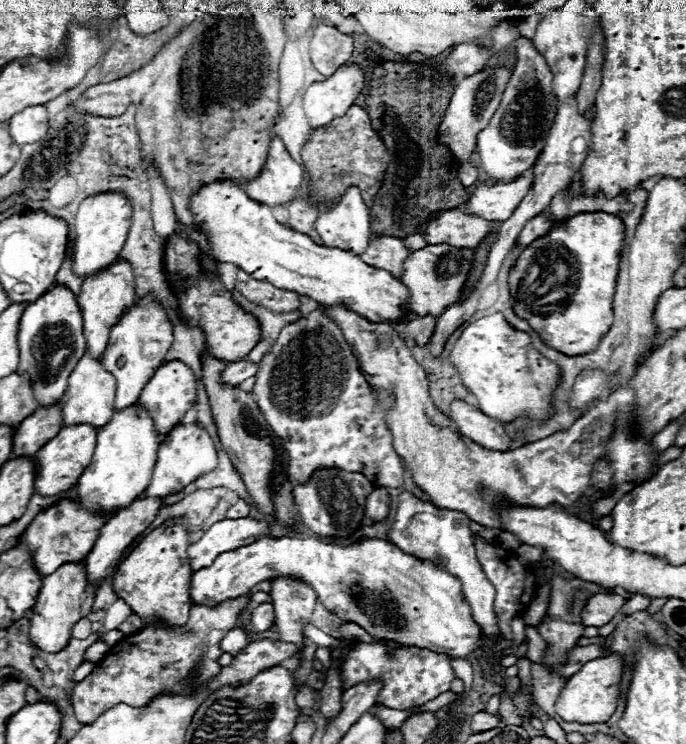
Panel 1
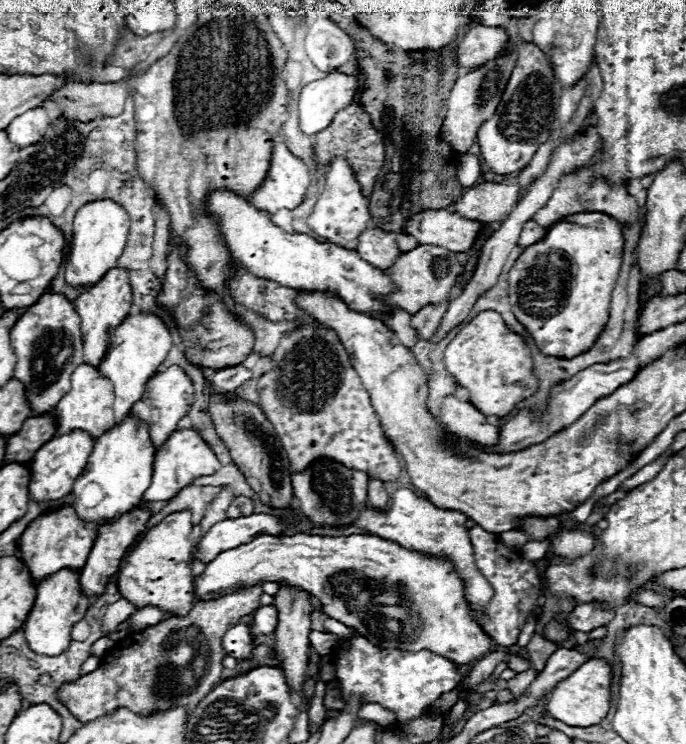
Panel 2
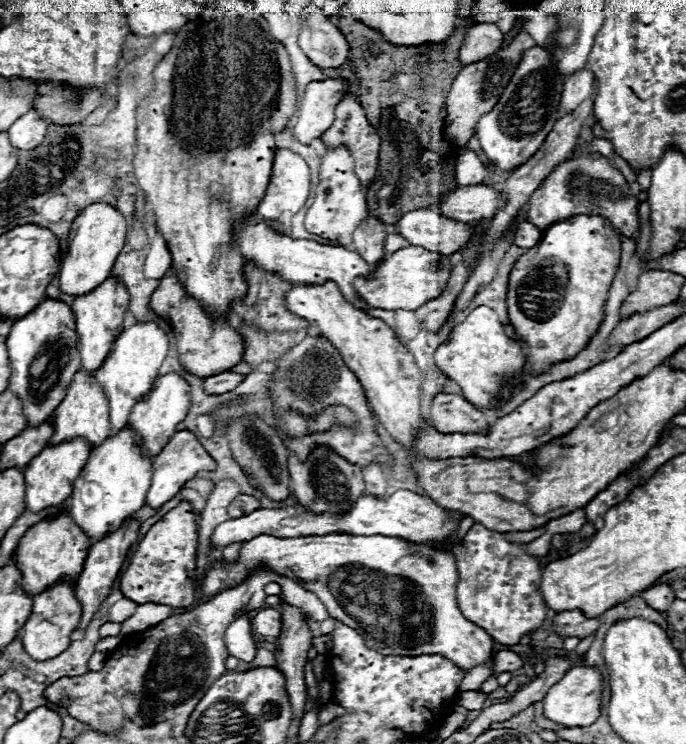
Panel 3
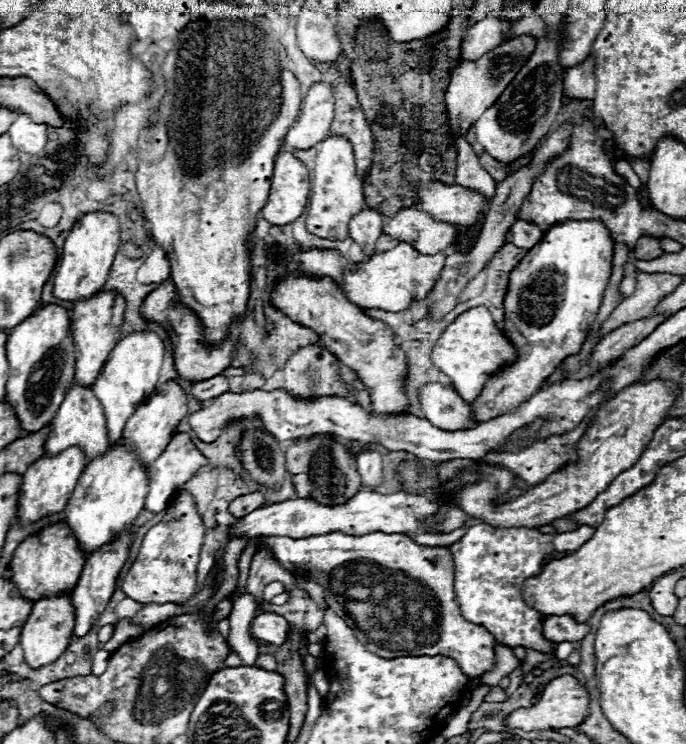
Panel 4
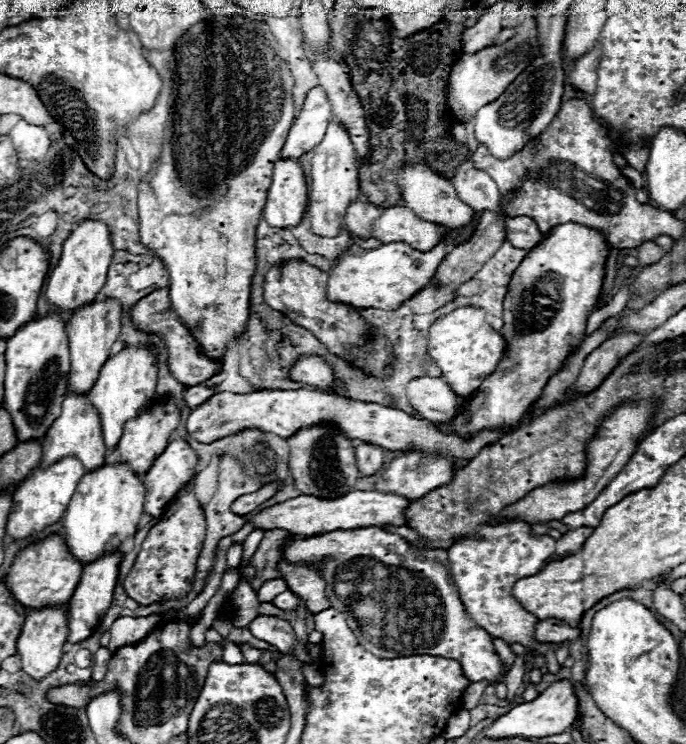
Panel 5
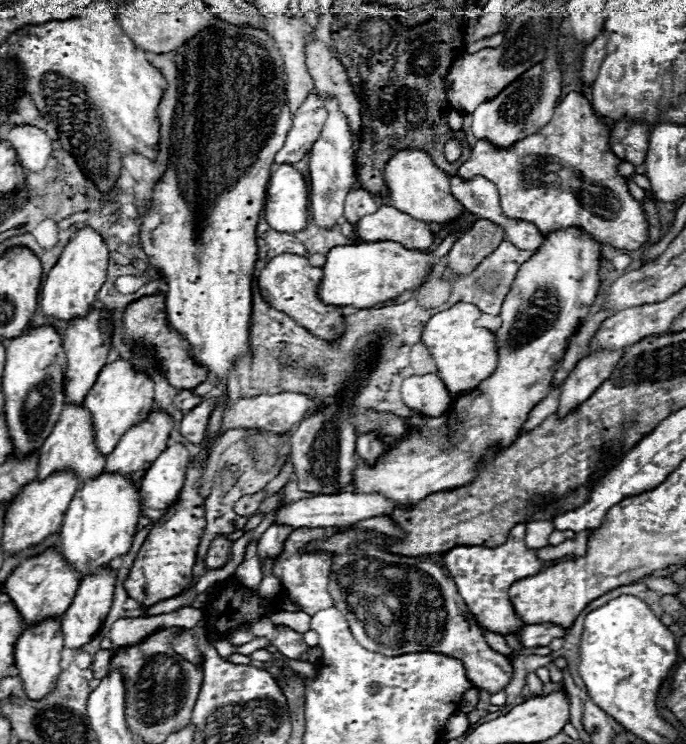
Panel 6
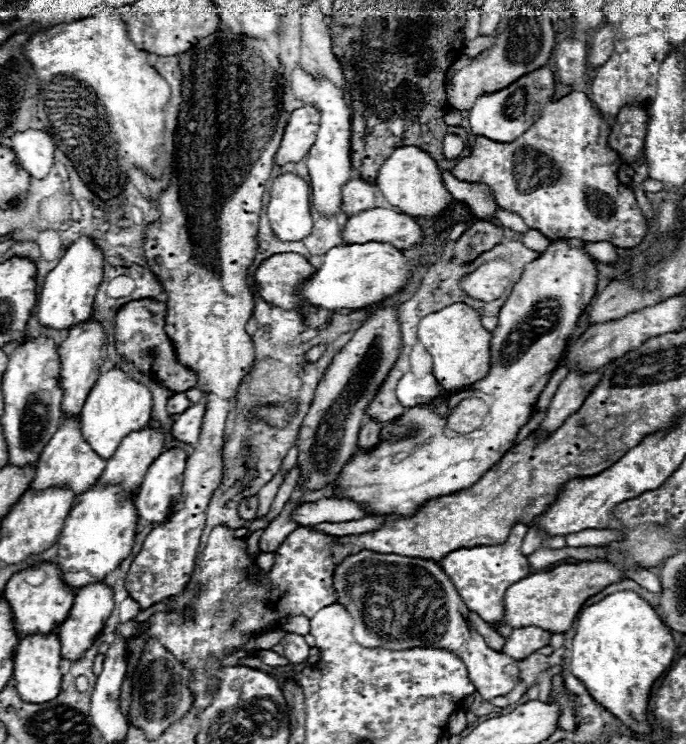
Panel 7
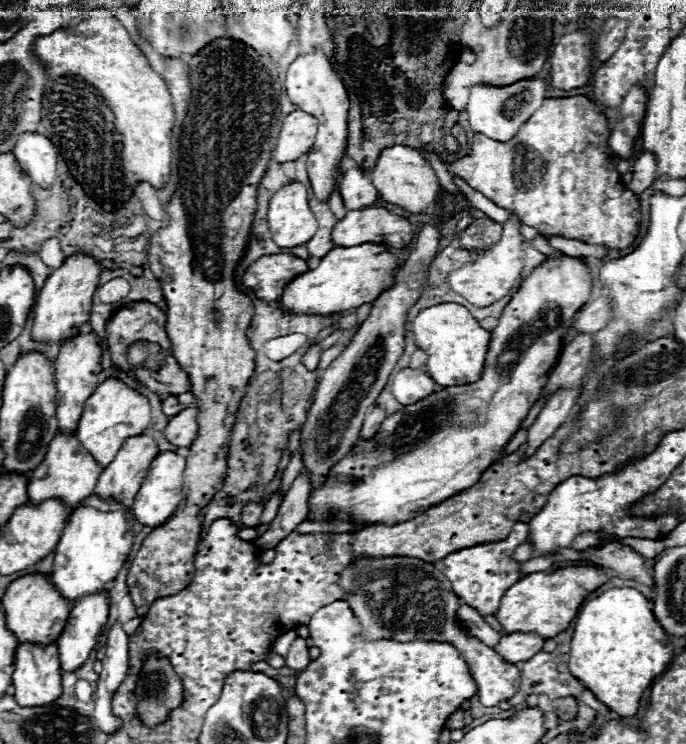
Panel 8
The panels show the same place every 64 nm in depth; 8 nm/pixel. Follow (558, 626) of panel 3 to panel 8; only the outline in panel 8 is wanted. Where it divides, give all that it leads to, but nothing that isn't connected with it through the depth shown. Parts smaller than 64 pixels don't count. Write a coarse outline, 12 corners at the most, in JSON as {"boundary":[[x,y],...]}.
{"boundary":[[534,632],[502,636],[494,648],[506,662],[524,662],[546,638]]}

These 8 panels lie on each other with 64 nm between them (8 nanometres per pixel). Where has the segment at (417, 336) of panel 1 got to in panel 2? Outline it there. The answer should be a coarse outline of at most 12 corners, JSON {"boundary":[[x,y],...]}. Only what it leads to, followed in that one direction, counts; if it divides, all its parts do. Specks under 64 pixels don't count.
{"boundary":[[448,302],[426,306],[412,316],[420,340],[436,334]]}

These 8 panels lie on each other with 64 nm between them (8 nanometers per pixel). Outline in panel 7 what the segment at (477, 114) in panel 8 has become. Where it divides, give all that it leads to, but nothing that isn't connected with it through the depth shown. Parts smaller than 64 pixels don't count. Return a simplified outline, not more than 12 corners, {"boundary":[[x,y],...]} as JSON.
{"boundary":[[540,66],[470,110],[476,136],[512,142],[552,102],[554,70]]}

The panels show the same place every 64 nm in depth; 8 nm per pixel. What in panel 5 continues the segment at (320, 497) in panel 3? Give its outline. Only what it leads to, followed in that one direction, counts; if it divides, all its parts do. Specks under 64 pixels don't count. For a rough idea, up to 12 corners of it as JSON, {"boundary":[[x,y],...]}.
{"boundary":[[314,426],[288,438],[302,494],[338,498],[356,484],[352,440]]}

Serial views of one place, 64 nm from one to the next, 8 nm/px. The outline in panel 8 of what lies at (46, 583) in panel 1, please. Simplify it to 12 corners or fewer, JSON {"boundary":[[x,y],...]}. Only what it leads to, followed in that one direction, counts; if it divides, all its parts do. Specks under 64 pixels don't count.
{"boundary":[[56,642],[20,644],[12,694],[42,706],[62,694]]}

